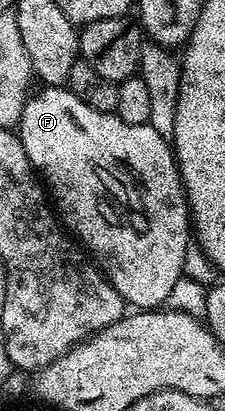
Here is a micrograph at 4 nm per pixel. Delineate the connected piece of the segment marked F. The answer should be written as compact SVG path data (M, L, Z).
M47 86L41 90L43 91L40 94L32 93L28 97L17 123L17 133L21 144L25 144L25 156L29 156L36 171L42 175L49 187L54 209L61 215L62 225L80 243L83 241L87 245L86 253L103 271L103 277L113 284L113 288L117 288L117 292L123 297L123 301L128 307L134 308L136 311L162 307L169 292L173 289L173 284L176 284L177 280L183 276L186 246L193 242L193 223L187 209L187 193L183 190L183 177L179 175L179 164L175 160L172 143L166 137L159 135L151 125L125 124L125 120L121 120L115 113L106 114L97 112L97 108L89 108L89 104L85 104L85 100L81 100L73 91L63 86Z

